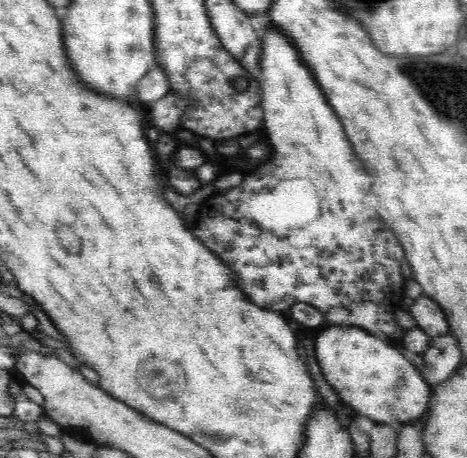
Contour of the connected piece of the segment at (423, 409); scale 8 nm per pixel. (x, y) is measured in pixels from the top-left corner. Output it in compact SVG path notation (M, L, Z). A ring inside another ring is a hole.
M358 325L344 328L322 326L316 338L316 358L324 380L353 414L364 415L376 424L405 425L428 414L433 392L422 379L419 367L410 363L390 340L380 340Z

